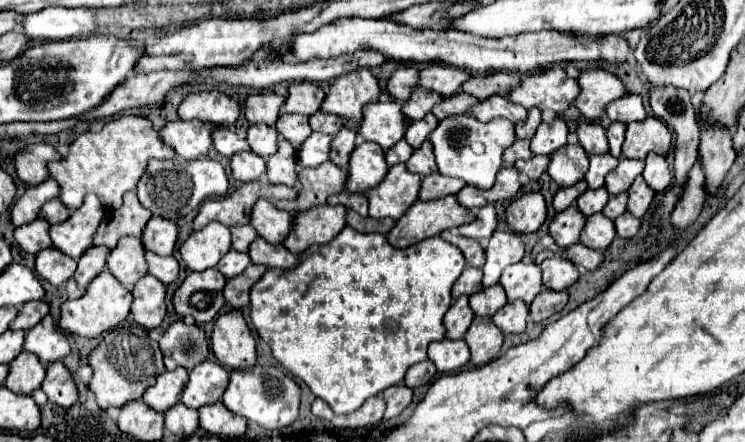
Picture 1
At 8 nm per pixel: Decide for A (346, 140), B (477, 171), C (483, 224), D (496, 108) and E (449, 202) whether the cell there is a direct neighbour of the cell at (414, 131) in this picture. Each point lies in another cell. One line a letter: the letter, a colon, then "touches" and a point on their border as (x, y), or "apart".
A: apart
B: touches (433, 129)
C: apart
D: apart
E: apart

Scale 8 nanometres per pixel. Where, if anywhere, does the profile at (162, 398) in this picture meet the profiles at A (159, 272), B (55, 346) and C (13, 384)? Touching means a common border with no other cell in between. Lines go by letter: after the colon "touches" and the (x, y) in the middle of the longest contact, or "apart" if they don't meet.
A: apart
B: apart
C: apart

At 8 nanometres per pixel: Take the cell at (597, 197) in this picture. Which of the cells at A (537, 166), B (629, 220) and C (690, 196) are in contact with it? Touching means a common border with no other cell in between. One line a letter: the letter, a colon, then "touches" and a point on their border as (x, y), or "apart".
A: apart
B: apart
C: apart

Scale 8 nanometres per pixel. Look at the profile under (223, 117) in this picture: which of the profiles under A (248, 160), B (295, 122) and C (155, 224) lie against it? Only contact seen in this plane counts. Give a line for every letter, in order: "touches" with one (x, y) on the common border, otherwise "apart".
A: apart
B: apart
C: apart

